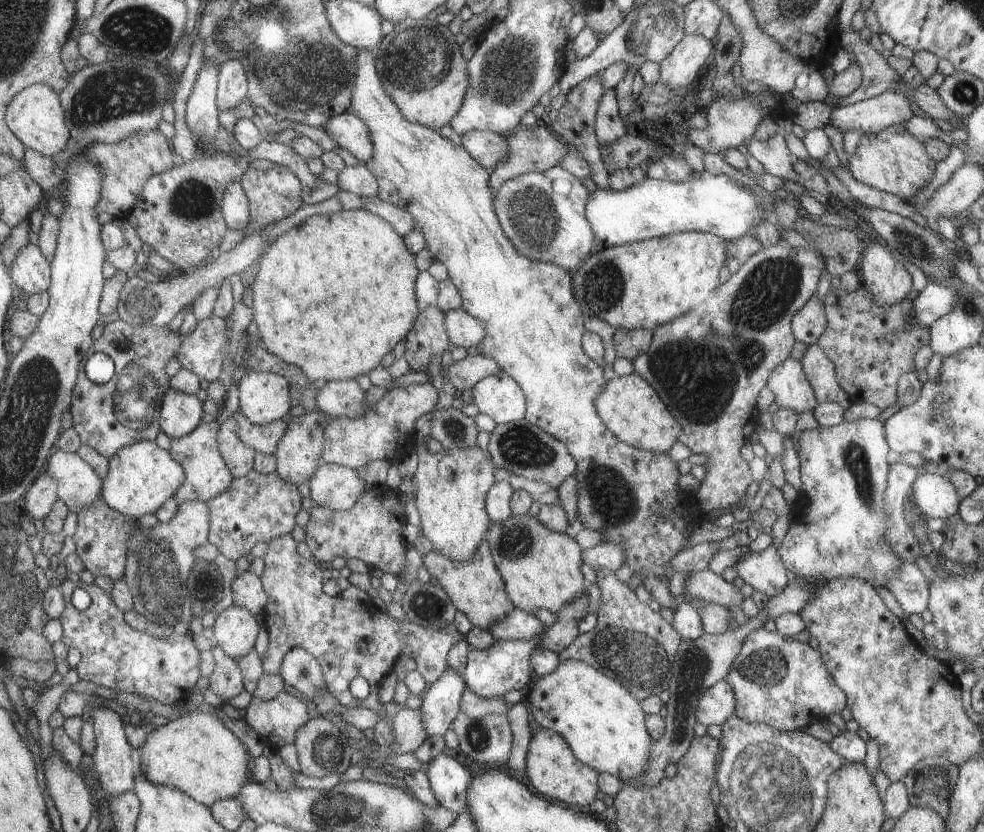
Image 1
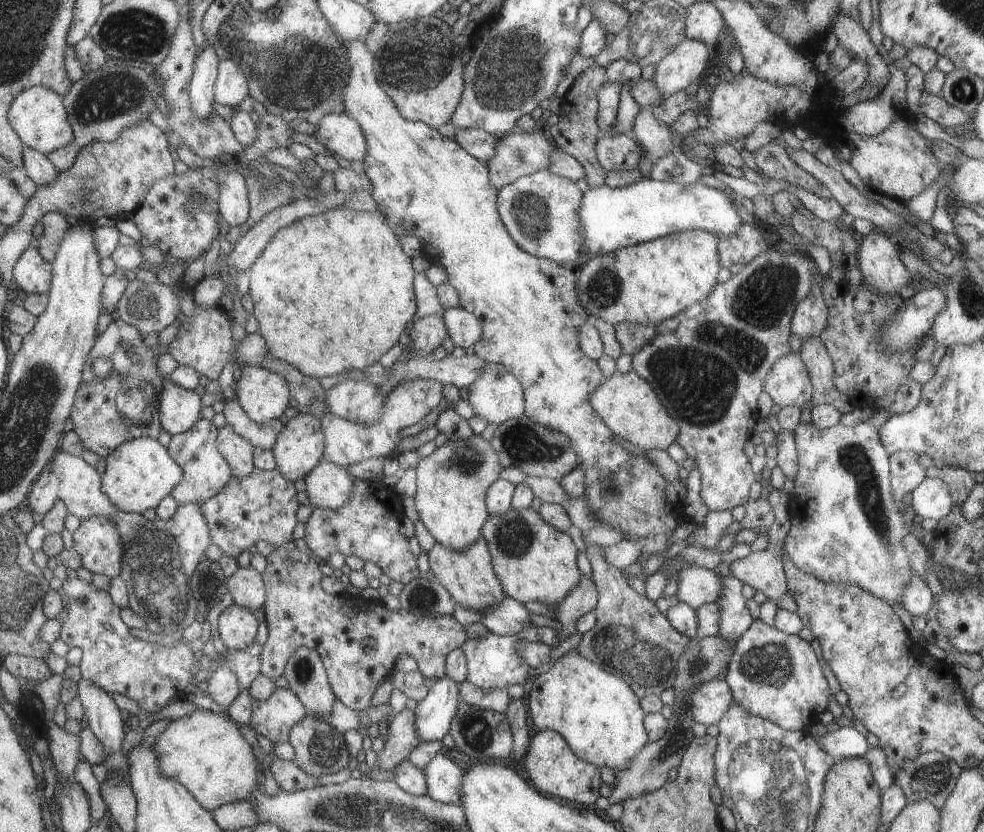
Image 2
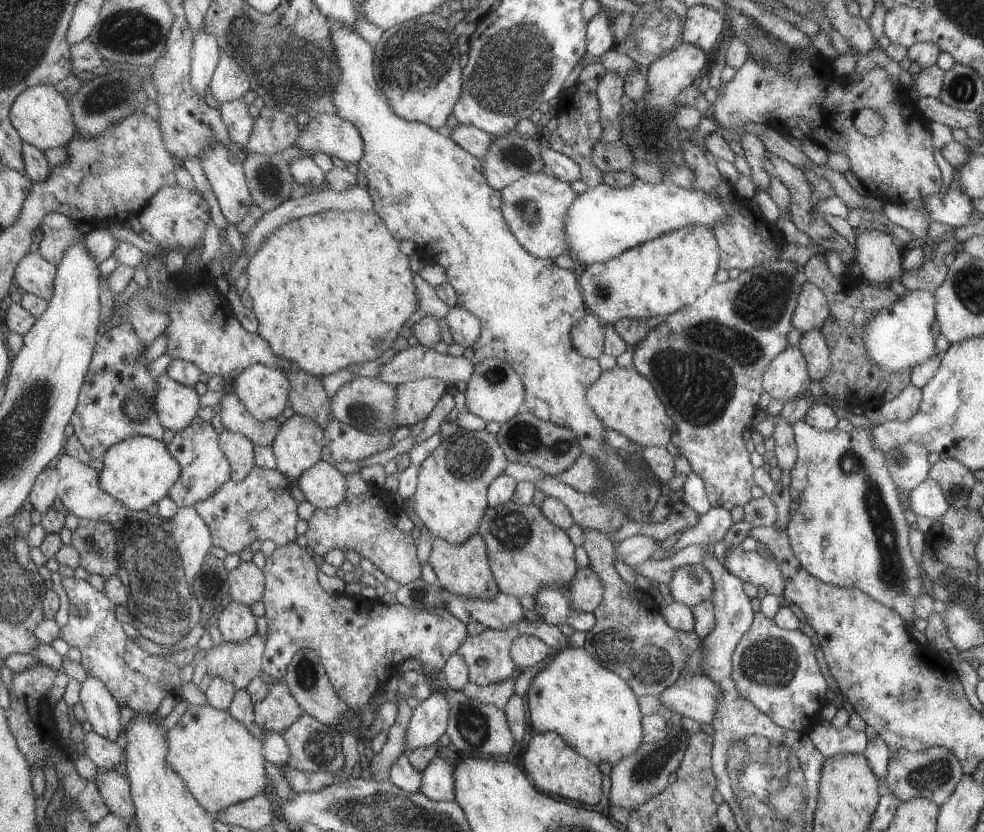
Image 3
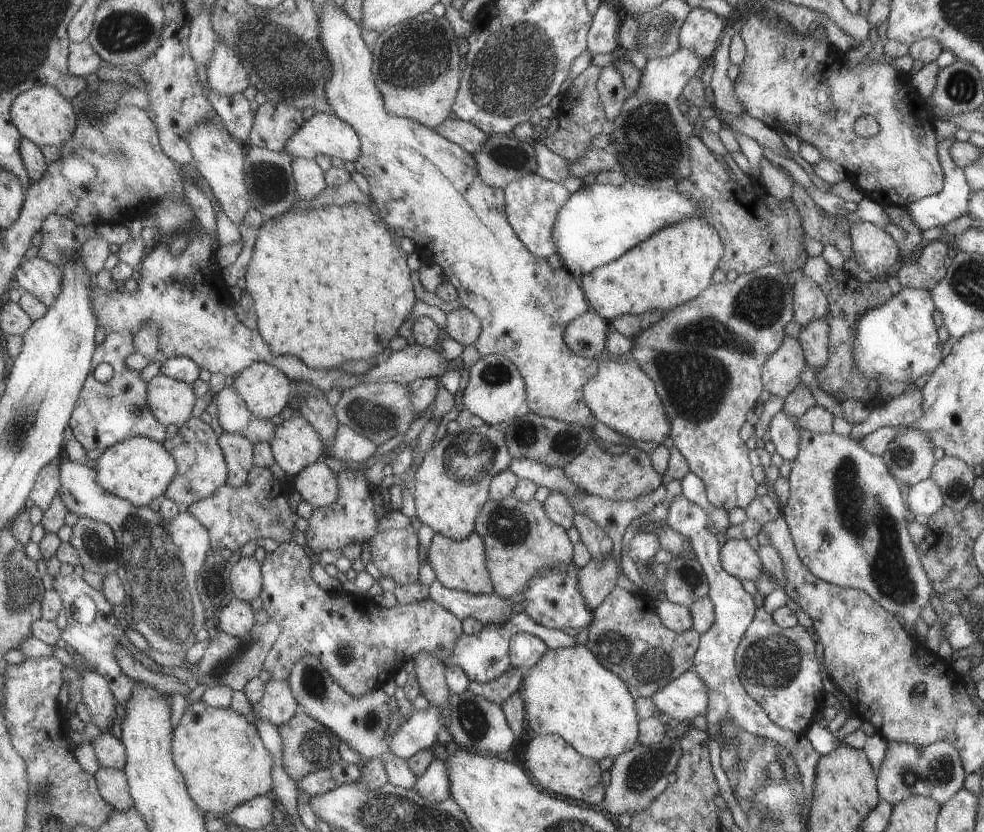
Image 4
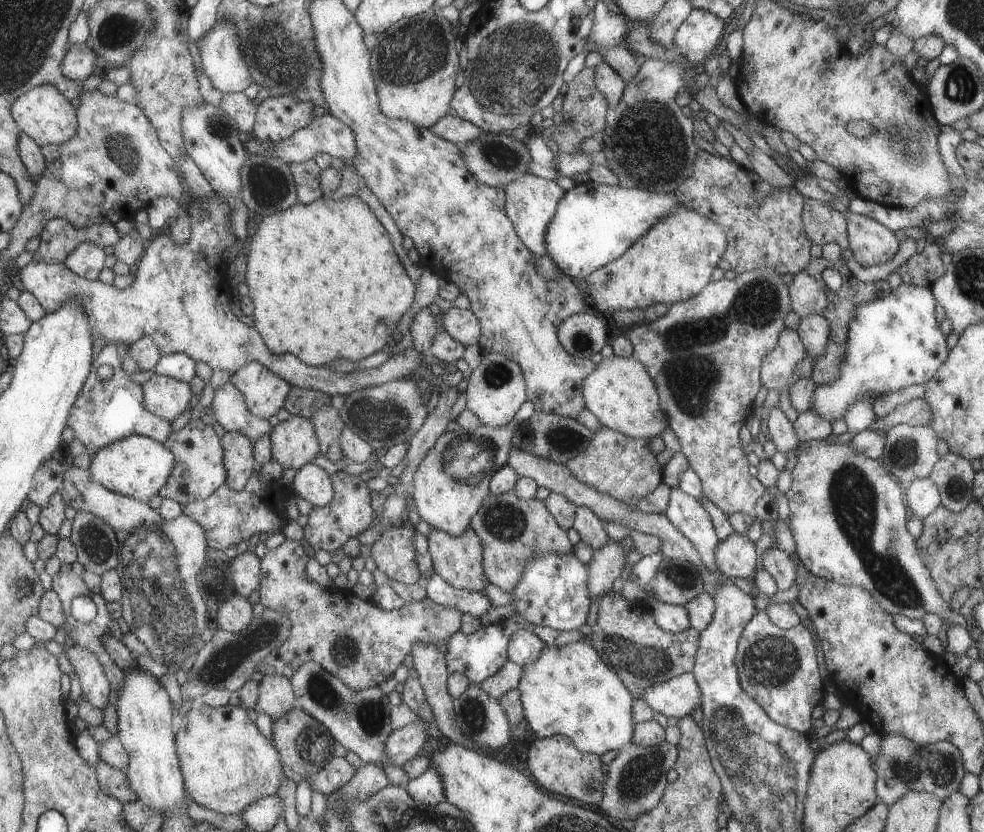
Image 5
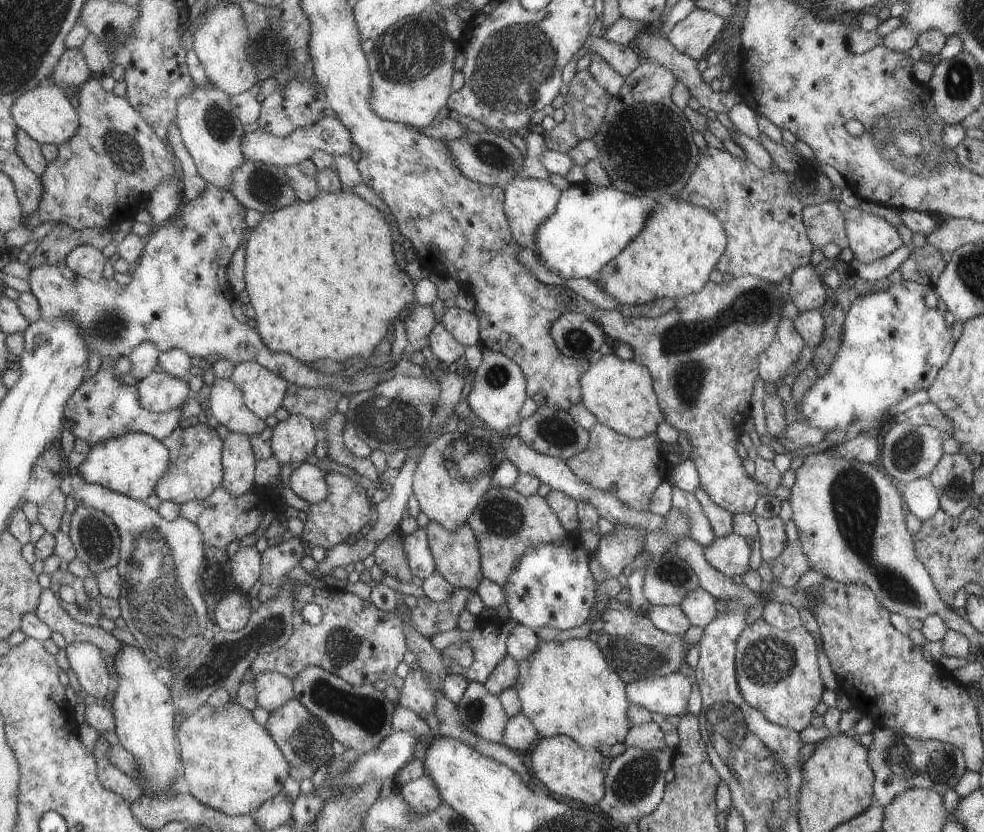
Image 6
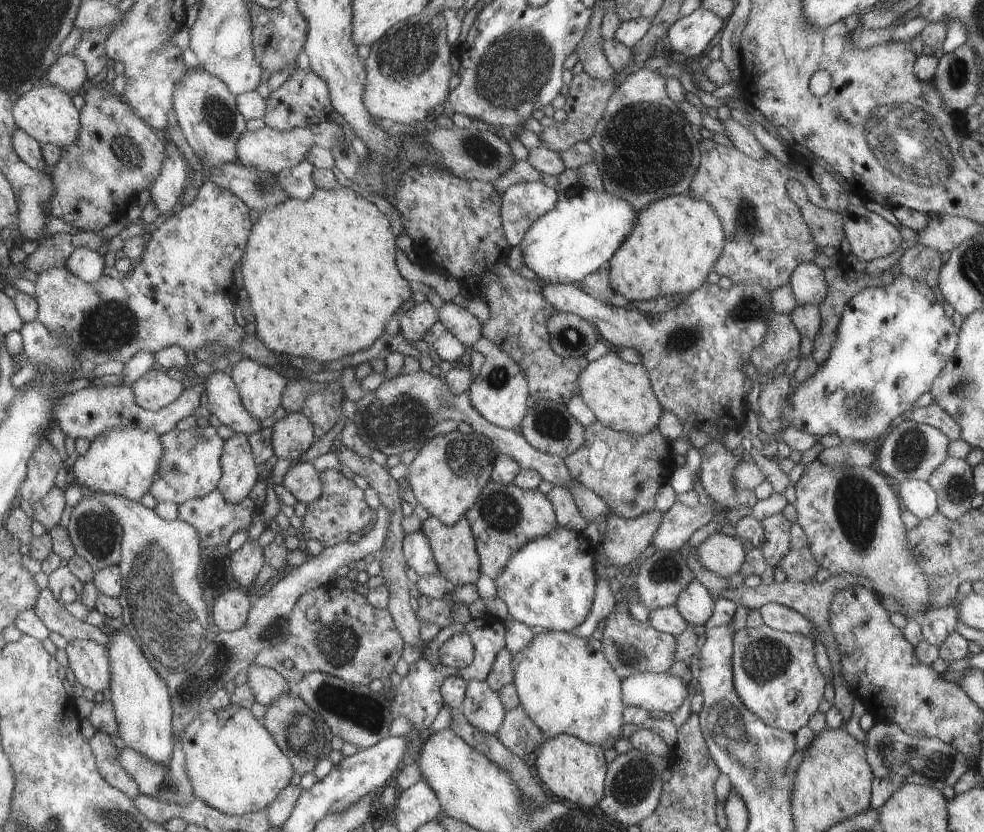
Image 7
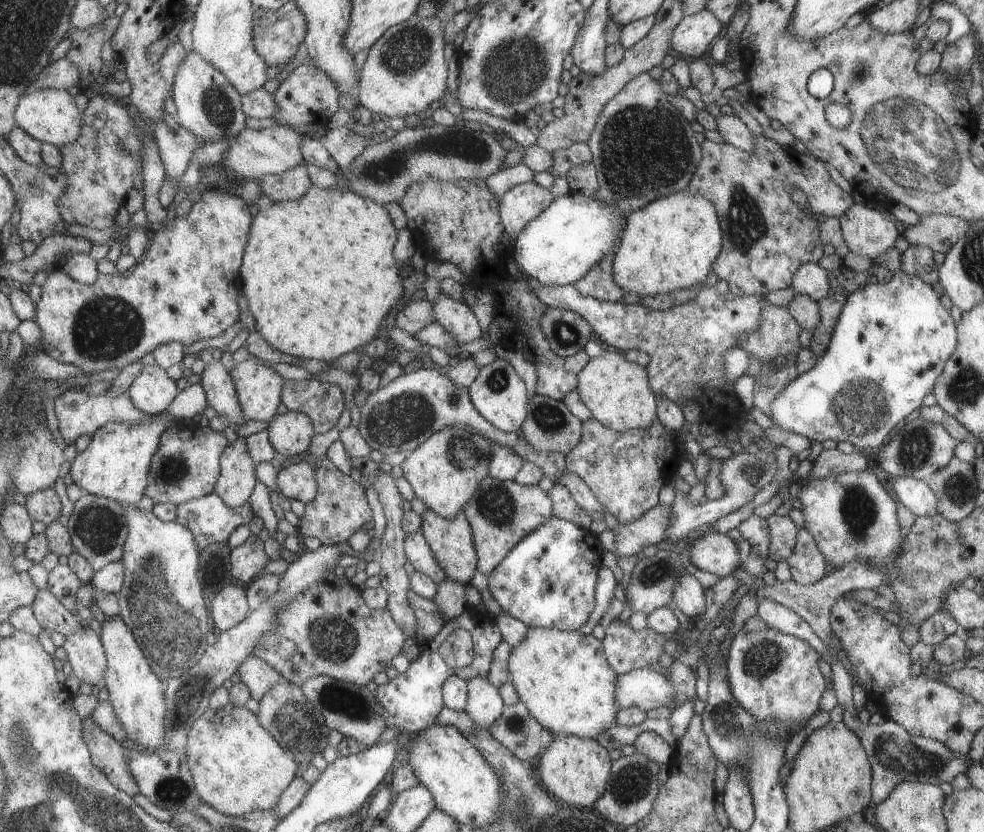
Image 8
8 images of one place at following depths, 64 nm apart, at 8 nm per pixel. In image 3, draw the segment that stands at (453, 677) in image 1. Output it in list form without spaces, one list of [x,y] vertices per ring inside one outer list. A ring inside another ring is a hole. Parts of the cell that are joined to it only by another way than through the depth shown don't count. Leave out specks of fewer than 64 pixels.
[[[442,684],[435,690],[431,690],[430,695],[412,710],[411,719],[407,724],[407,730],[405,730],[405,754],[414,748],[431,746],[431,744],[437,743],[439,737],[446,732],[449,714],[449,706],[447,706],[444,693],[446,687]]]

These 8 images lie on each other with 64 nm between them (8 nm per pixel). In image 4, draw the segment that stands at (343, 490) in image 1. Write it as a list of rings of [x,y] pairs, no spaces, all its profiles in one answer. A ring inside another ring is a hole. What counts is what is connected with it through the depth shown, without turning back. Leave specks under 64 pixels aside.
[[[324,461],[310,464],[303,468],[293,480],[294,489],[302,500],[308,502],[312,508],[324,507],[337,500],[339,484],[335,473],[325,466]]]

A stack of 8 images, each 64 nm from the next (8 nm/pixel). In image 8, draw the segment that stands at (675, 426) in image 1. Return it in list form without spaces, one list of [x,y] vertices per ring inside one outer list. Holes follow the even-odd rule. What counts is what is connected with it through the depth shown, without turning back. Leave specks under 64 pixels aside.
[[[604,347],[601,356],[589,358],[581,370],[576,387],[581,402],[589,409],[593,419],[607,429],[624,432],[640,429],[645,431],[656,420],[655,396],[647,386],[645,367],[623,360],[619,352]]]

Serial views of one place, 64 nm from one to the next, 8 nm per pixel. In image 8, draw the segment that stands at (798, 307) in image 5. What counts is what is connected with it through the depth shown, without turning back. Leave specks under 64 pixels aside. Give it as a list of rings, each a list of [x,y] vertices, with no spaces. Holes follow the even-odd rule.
[[[816,262],[801,264],[792,277],[790,288],[795,295],[810,297],[810,300],[815,302],[825,299],[830,291],[825,272],[823,268],[817,266]]]

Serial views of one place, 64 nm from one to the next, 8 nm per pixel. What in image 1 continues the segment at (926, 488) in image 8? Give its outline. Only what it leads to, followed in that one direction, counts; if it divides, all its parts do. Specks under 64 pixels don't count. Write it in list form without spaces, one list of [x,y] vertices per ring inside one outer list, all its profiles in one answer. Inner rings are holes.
[[[921,472],[911,484],[913,500],[927,518],[946,520],[958,512],[956,488],[943,475]]]

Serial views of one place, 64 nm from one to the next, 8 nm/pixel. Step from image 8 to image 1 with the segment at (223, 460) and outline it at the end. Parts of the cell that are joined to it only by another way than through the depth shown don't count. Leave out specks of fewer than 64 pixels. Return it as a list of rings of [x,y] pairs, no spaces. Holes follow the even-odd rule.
[[[229,416],[219,426],[217,444],[220,444],[220,456],[231,470],[233,477],[245,476],[252,470],[256,451],[237,436],[237,421]]]

